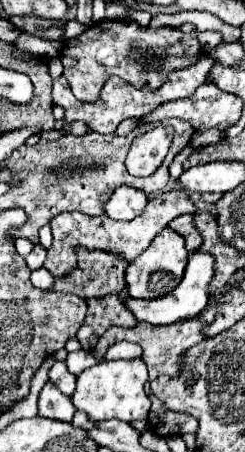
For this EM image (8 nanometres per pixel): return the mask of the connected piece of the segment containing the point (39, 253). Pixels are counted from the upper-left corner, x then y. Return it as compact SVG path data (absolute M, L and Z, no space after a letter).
M39 243L39 245L35 245L33 247L33 251L27 255L27 265L29 265L29 269L41 269L43 267L43 261L45 261L45 247Z

